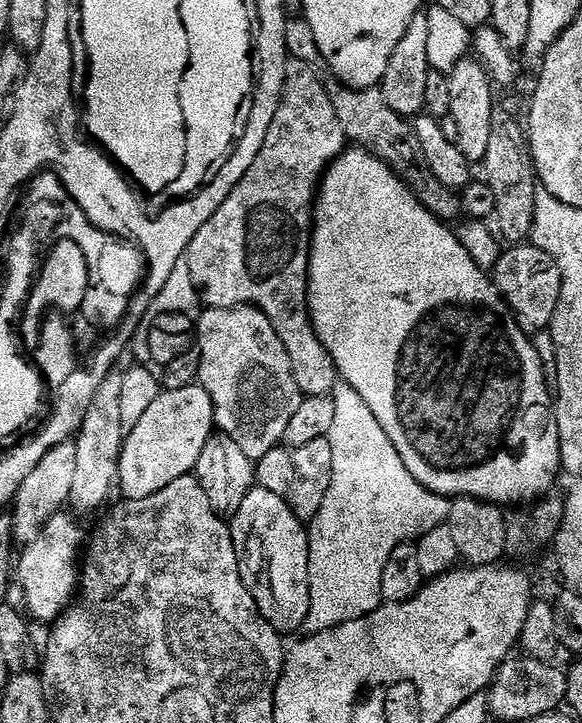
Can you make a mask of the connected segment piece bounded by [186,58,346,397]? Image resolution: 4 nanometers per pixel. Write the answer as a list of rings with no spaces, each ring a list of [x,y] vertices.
[[[289,59],[274,122],[270,122],[264,140],[255,149],[250,170],[246,170],[226,202],[218,206],[206,226],[202,226],[186,246],[190,275],[201,301],[208,308],[227,308],[229,305],[261,308],[266,318],[270,318],[278,338],[282,338],[286,354],[290,354],[294,378],[305,397],[329,395],[338,383],[334,358],[318,338],[308,309],[308,258],[312,250],[314,205],[320,182],[328,167],[346,148],[342,122],[338,122],[338,114],[334,114],[330,91],[324,88],[316,71],[313,65]]]

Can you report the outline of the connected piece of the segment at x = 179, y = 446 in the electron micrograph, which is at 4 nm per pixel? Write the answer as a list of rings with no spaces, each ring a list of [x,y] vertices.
[[[199,383],[186,386],[182,390],[161,391],[160,397],[152,403],[150,410],[146,410],[146,414],[142,414],[142,419],[139,420],[138,426],[134,426],[134,430],[130,430],[124,437],[122,454],[120,455],[120,475],[118,477],[119,491],[124,491],[124,494],[122,494],[123,499],[141,500],[142,498],[150,498],[150,494],[158,494],[158,490],[166,490],[166,486],[170,486],[170,482],[178,482],[178,478],[193,475],[196,471],[198,458],[202,458],[202,450],[206,450],[206,442],[214,435],[215,423],[216,419],[214,418],[214,406],[210,402],[210,394],[206,391],[206,389],[200,387]]]

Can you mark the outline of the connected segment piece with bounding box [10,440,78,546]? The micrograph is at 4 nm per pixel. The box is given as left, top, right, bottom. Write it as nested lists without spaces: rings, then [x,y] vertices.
[[[67,440],[54,446],[54,450],[50,450],[46,458],[42,458],[42,462],[38,462],[38,466],[34,466],[30,474],[26,474],[26,482],[22,482],[22,486],[16,492],[15,500],[10,505],[12,534],[17,545],[25,546],[31,543],[50,522],[52,516],[68,504],[70,489],[74,486],[77,459],[78,449],[75,443]]]

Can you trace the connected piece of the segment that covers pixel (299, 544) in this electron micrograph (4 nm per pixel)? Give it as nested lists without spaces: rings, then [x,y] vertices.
[[[256,486],[242,498],[242,506],[230,520],[232,541],[236,547],[236,557],[240,567],[240,577],[250,590],[262,618],[270,622],[275,632],[300,632],[306,622],[306,614],[310,614],[310,566],[308,565],[308,533],[305,525],[278,498],[278,494],[270,494],[270,490]]]

